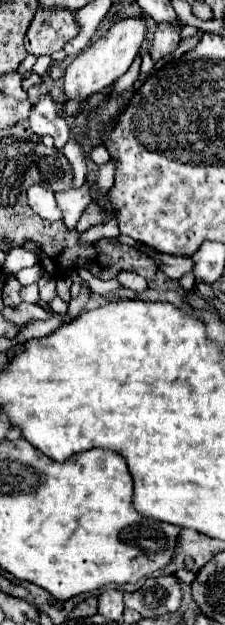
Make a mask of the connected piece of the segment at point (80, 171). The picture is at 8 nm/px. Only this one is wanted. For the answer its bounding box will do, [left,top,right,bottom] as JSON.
[60,134,86,186]

